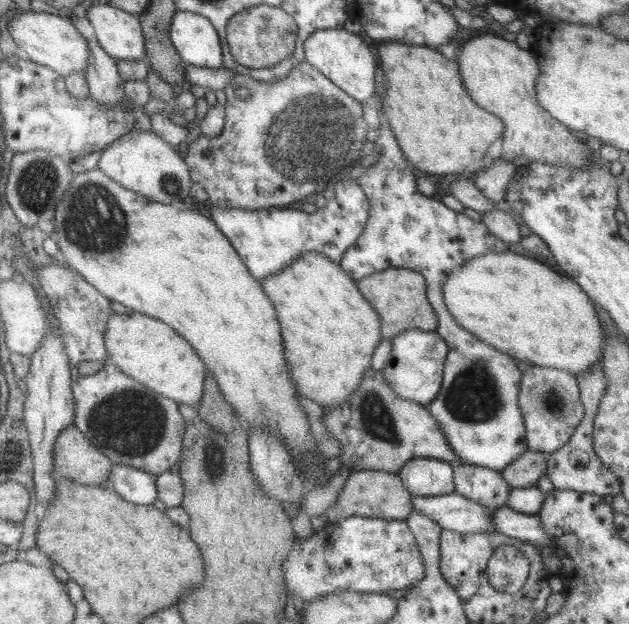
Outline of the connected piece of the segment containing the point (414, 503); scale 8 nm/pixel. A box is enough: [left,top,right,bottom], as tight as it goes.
[409,492,494,532]

